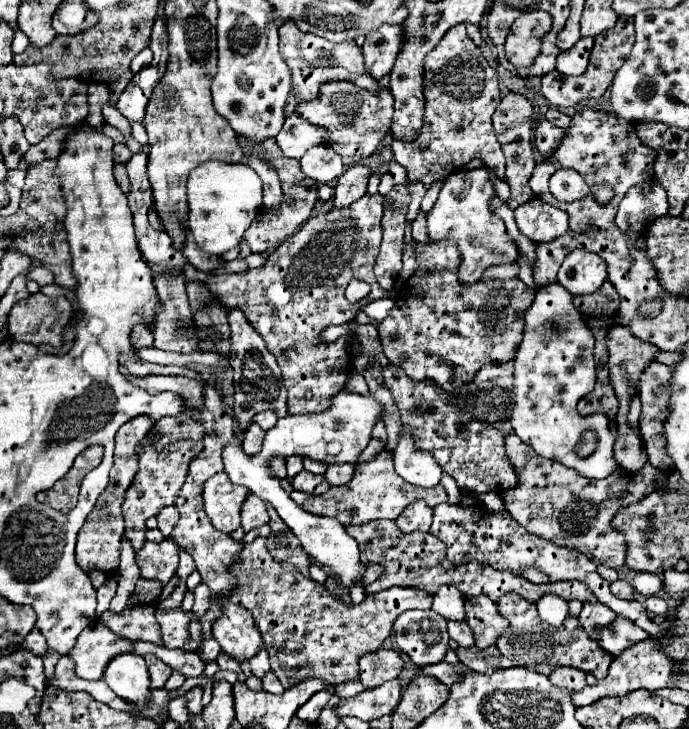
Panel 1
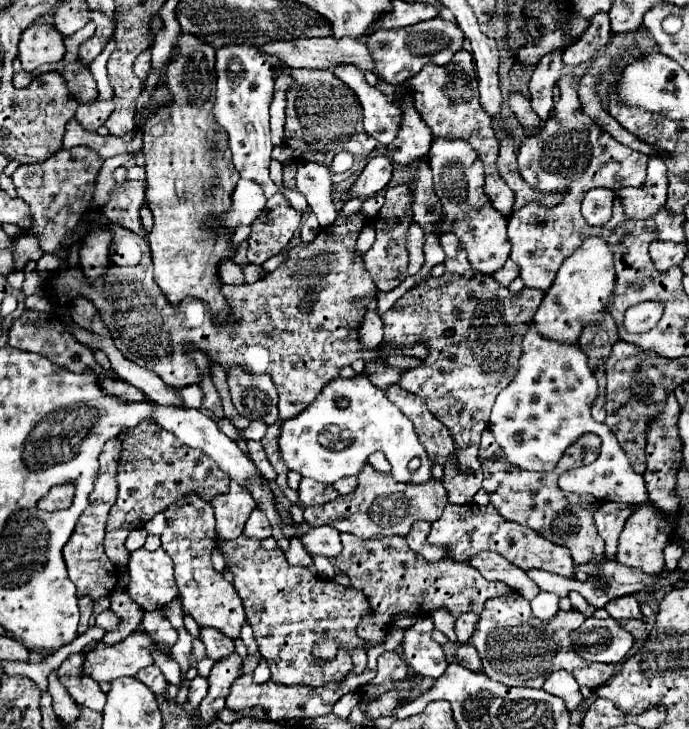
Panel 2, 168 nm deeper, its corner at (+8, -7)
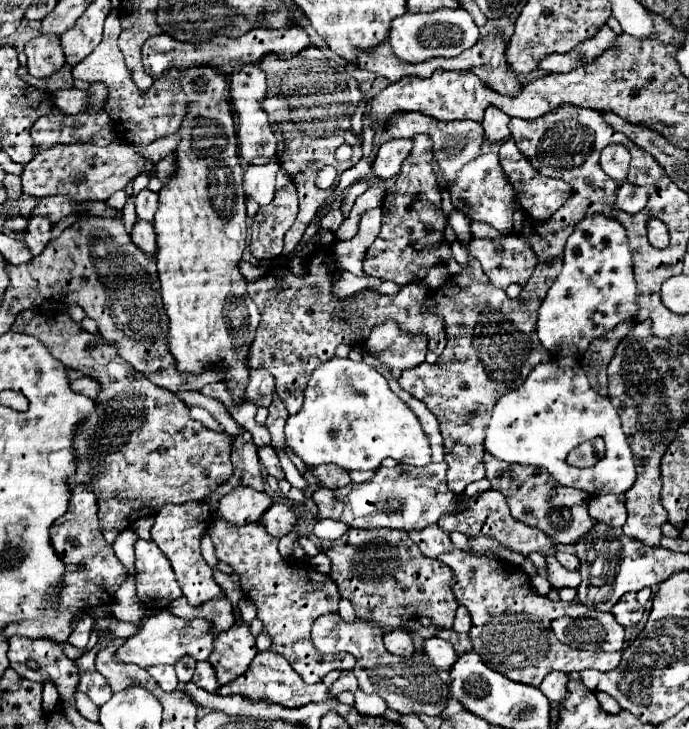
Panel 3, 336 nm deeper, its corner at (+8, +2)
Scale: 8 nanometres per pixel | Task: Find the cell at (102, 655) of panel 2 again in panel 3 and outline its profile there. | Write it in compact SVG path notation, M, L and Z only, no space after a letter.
M160 610L158 614L144 620L140 632L126 640L126 644L116 652L116 658L122 662L132 662L140 668L156 666L156 664L176 664L182 656L192 656L196 660L208 660L212 652L212 622L206 618L184 620L174 616L170 610Z

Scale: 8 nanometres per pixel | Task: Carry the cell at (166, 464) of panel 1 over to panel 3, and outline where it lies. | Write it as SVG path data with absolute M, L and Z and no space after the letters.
M34 310L20 312L16 322L12 324L14 332L36 336L44 342L50 354L60 360L66 368L80 370L84 376L100 382L102 392L96 396L96 412L88 414L82 422L78 422L72 448L76 452L76 472L66 480L68 488L76 484L88 486L96 494L98 502L98 518L100 530L108 544L126 530L136 518L154 516L156 510L164 504L184 504L190 500L208 498L220 484L224 484L232 476L230 462L230 438L226 434L204 428L200 422L190 418L188 406L178 400L170 390L148 386L148 380L136 372L128 362L124 362L116 348L104 340L102 336L94 336L82 330L68 314L64 316L48 316Z

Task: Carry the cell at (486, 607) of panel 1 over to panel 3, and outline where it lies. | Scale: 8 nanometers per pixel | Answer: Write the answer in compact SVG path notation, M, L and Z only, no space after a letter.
M460 606L460 608L456 610L456 618L454 618L452 630L454 630L454 632L470 632L470 626L472 626L470 614L468 614L468 610L464 610L464 606Z

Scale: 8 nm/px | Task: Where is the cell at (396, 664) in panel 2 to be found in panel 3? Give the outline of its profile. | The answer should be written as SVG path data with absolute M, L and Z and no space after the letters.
M396 628L384 636L386 650L396 656L412 656L414 654L414 640L406 628Z

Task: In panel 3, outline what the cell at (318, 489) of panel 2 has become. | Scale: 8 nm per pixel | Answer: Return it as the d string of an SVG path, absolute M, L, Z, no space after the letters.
M322 464L322 466L316 466L316 478L322 482L320 486L322 488L342 488L342 486L348 486L350 484L350 474L348 470L344 468L338 468L338 466L332 466L332 464Z

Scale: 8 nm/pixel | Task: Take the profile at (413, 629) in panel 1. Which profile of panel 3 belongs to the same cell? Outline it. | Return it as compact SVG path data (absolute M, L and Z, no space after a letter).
M428 638L422 646L422 652L434 662L436 668L442 668L442 670L450 670L458 658L452 644L440 638Z

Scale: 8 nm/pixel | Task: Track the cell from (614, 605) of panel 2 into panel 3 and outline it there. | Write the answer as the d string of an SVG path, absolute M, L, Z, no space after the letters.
M628 592L624 594L624 598L620 598L620 602L612 608L612 614L616 618L616 622L624 628L634 626L640 622L642 614L644 614L644 606L636 600L636 592Z

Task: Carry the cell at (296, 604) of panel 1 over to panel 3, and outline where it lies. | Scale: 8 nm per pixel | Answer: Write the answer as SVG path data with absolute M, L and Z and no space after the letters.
M214 518L208 532L216 546L218 558L236 570L240 576L242 592L256 604L258 618L264 622L264 632L268 632L274 640L270 650L282 654L306 684L320 682L334 668L354 668L356 660L352 654L336 654L334 658L318 652L312 646L310 626L314 620L322 614L338 610L340 592L328 576L300 564L286 564L278 552L278 538L270 536L262 522L236 526L224 518Z

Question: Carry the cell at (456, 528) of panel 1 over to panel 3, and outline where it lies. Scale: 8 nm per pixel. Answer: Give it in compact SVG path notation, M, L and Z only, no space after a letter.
M488 490L484 492L480 498L468 502L468 510L460 510L460 514L446 514L444 518L440 518L438 522L440 528L444 528L446 532L462 532L466 536L490 536L494 540L498 540L500 544L508 546L514 552L520 552L524 556L528 556L530 552L540 552L544 556L554 554L554 546L544 544L544 540L548 540L544 534L540 534L540 530L524 526L524 522L516 522L510 514L508 514L508 504L504 502L504 496L496 490Z

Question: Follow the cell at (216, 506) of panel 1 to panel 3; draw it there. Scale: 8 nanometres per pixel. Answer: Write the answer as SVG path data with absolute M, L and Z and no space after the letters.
M240 486L220 500L218 516L226 518L228 522L246 524L260 520L264 510L268 510L270 506L272 506L272 498L266 492Z

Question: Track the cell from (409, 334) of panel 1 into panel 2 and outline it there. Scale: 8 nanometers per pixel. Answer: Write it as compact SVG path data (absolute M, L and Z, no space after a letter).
M440 235L440 247L446 253L444 275L418 283L382 315L384 343L396 349L418 343L426 347L428 355L422 359L422 365L404 369L398 385L422 397L436 419L440 419L456 439L458 467L444 467L442 485L450 503L466 505L472 503L476 491L482 487L478 461L480 435L488 427L496 395L516 373L524 325L540 307L544 293L526 287L520 293L510 293L508 287L496 283L494 277L476 275L454 235Z

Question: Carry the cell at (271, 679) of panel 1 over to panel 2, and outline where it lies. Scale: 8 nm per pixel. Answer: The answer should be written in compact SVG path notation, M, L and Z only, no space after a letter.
M262 659L253 672L253 681L257 684L265 683L270 679L270 669L266 660Z

